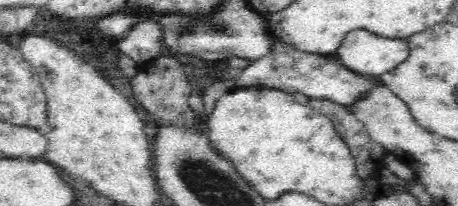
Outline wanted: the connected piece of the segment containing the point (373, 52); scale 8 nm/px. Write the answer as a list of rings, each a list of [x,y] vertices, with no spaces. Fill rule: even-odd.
[[[366,30],[346,33],[336,50],[337,60],[350,71],[380,77],[409,55],[405,39],[386,38]]]

